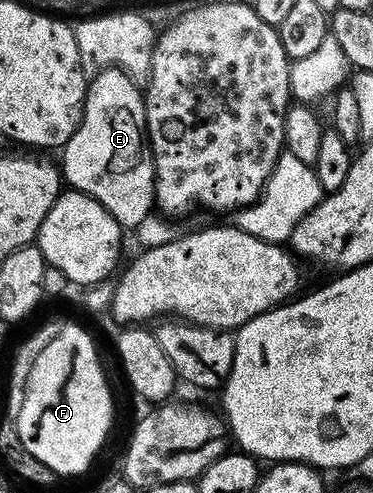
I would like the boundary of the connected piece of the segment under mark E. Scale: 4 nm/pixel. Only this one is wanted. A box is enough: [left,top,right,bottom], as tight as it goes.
[61,67,155,229]

